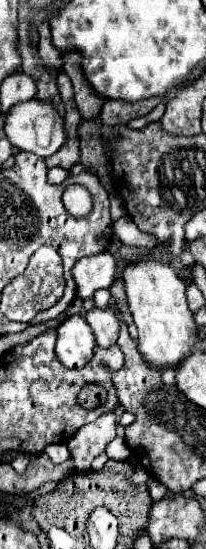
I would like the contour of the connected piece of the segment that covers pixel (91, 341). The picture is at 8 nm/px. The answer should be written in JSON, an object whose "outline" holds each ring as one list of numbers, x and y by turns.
{"outline":[[73,315,57,327,55,353,65,367,79,369,87,365,87,361,91,361,91,353,95,347,97,345,91,327,81,315]]}

